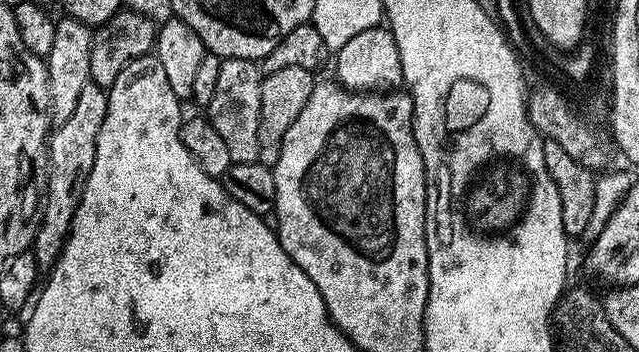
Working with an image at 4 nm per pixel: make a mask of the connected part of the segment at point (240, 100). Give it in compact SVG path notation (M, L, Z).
M227 58L219 68L219 81L215 96L207 107L209 122L223 136L227 152L231 152L234 162L256 162L259 156L259 112L261 111L260 65L252 58Z

